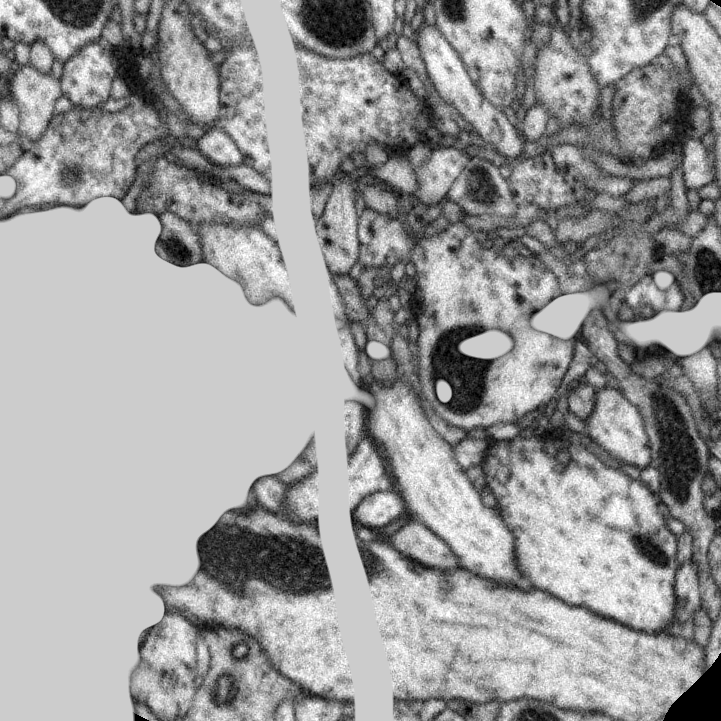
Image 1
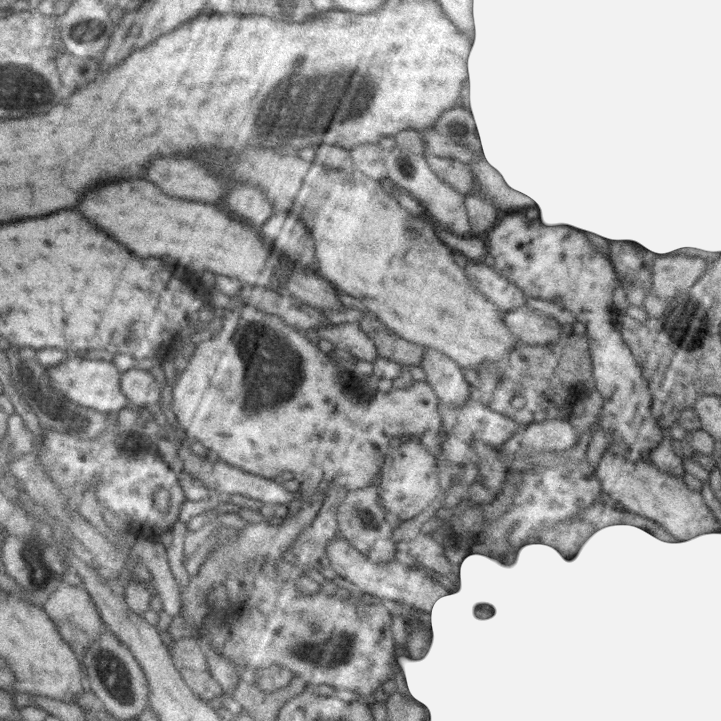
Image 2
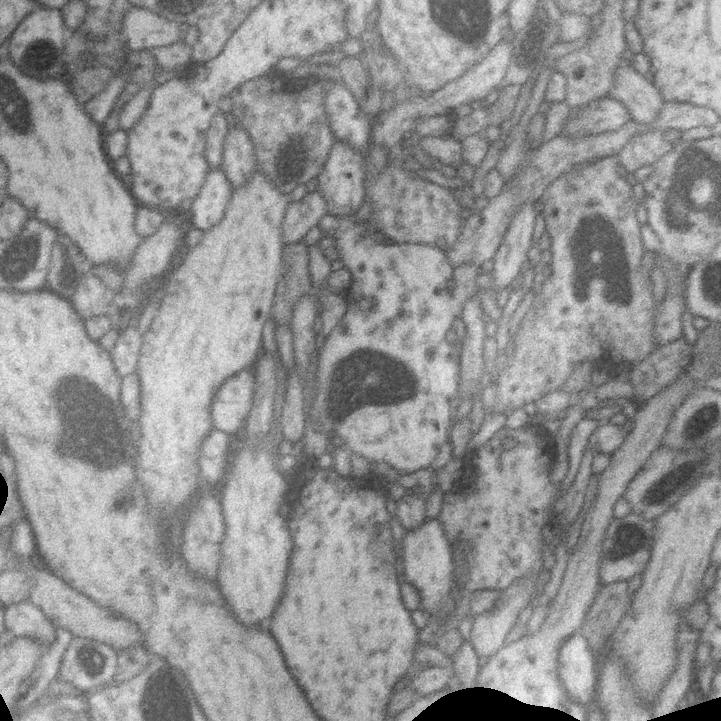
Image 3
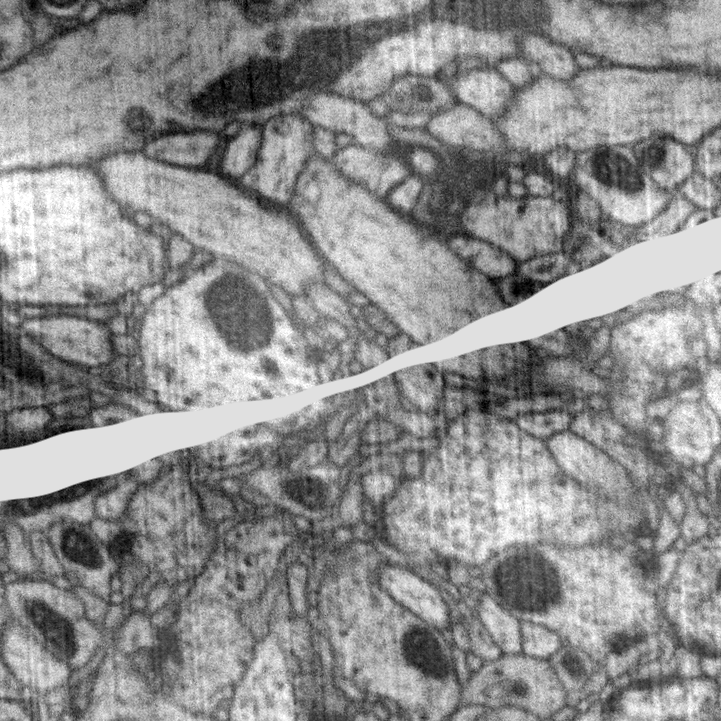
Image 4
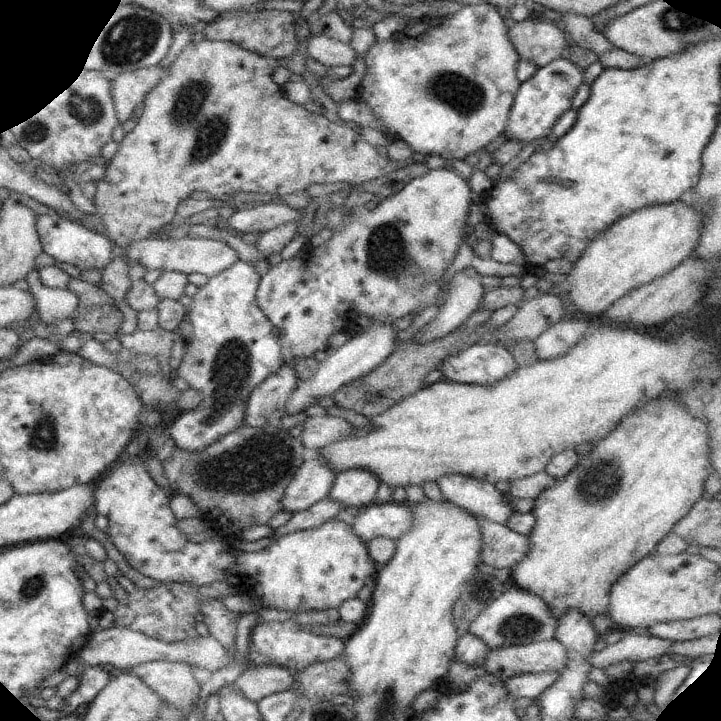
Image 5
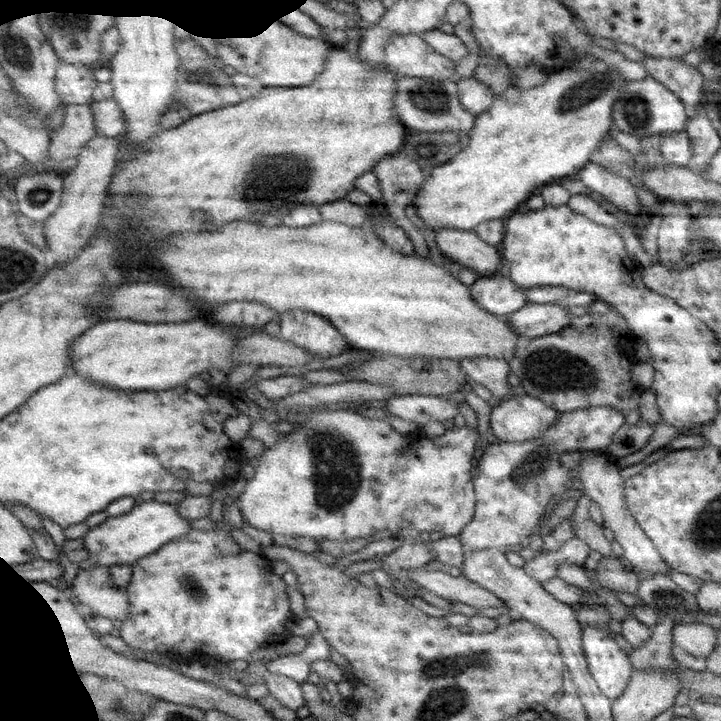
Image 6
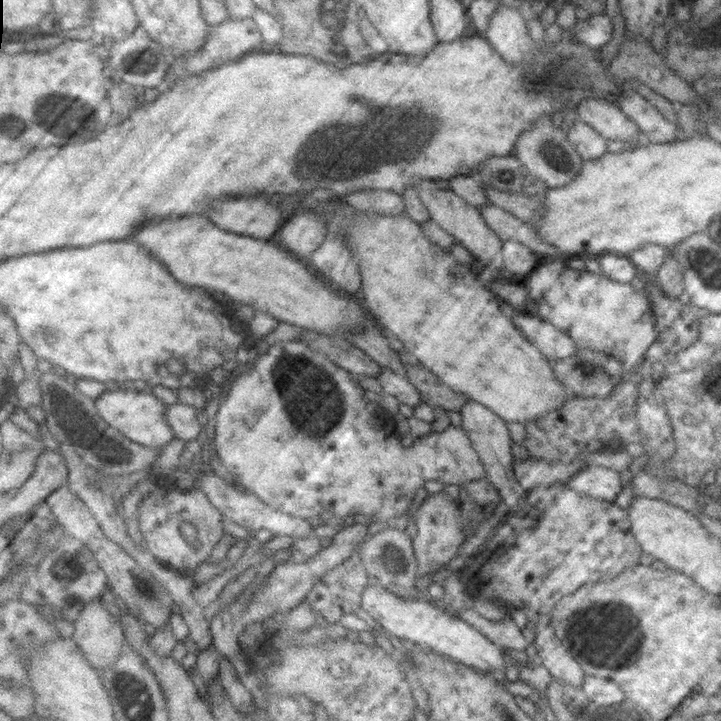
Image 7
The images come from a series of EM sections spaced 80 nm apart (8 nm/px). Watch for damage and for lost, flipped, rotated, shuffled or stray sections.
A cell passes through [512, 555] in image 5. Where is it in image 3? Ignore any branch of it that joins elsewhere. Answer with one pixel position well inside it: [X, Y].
[93, 298]

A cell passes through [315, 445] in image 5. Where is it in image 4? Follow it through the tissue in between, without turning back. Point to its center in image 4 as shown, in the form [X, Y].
[418, 380]

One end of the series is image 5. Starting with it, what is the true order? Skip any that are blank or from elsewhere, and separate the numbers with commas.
5, 6, 3, 2, 7, 1, 4

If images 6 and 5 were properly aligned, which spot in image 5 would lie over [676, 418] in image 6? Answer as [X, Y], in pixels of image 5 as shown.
[132, 484]

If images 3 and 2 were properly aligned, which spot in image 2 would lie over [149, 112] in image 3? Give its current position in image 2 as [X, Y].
[589, 255]

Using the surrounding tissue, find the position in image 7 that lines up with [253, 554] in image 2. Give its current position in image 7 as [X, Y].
[282, 591]

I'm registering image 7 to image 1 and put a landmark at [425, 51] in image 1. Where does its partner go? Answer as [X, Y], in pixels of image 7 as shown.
[499, 649]

